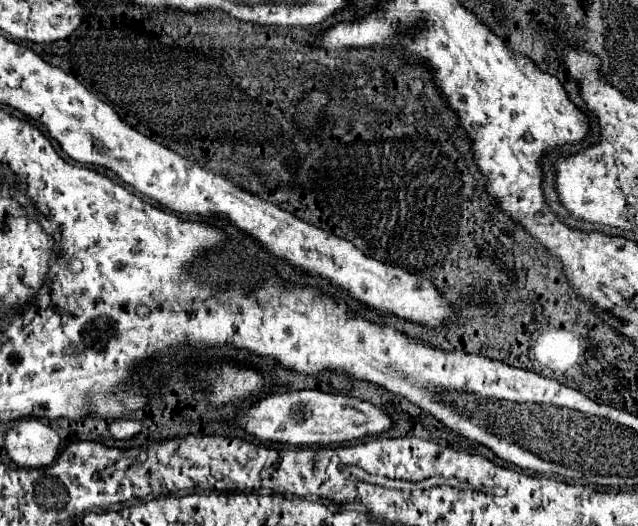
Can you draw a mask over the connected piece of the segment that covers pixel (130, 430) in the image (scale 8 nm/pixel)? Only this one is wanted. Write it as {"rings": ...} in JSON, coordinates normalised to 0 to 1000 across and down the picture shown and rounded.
{"rings":[[[180,798],[177,806],[171,806],[171,821],[180,833],[205,833],[221,817],[221,802],[215,798]]]}

